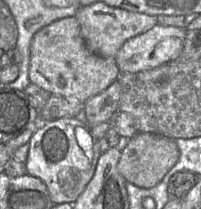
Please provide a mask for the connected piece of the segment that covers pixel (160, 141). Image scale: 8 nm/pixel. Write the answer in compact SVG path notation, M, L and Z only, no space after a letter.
M139 132L122 150L117 169L127 182L151 188L177 163L179 156L174 139Z

